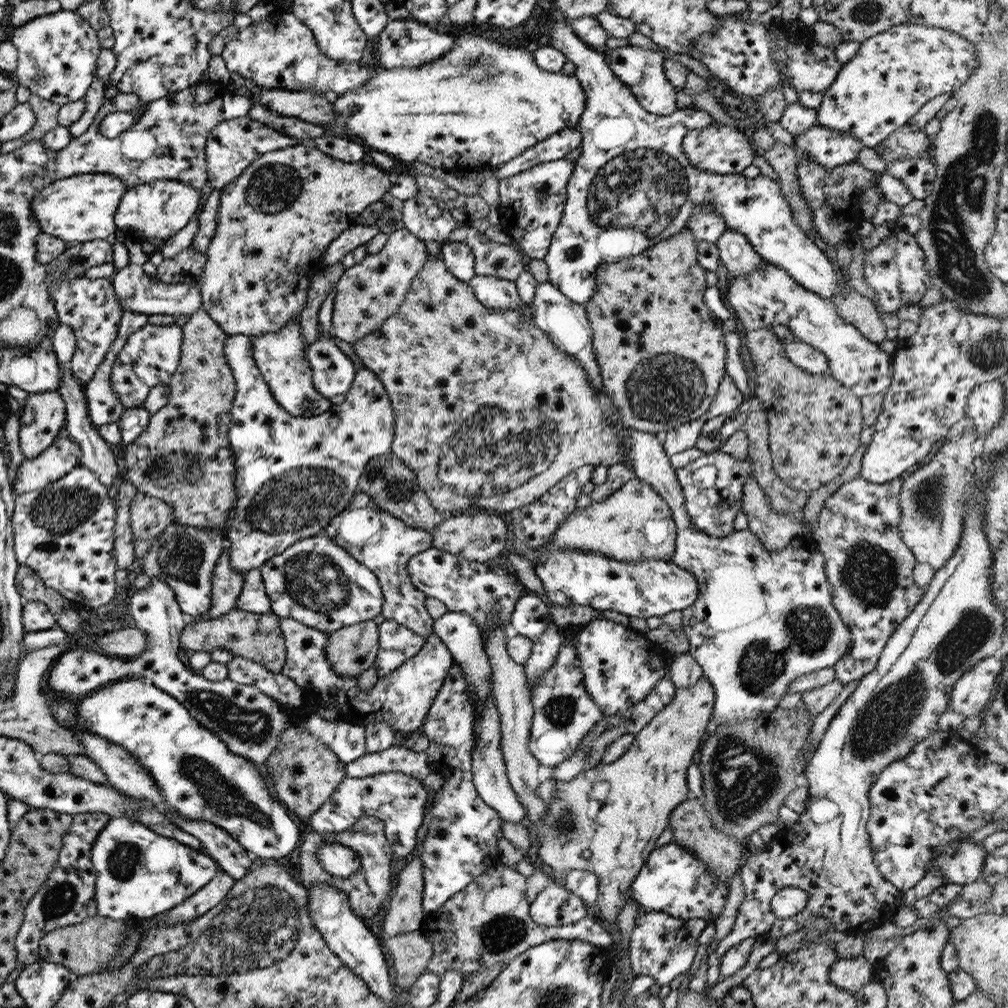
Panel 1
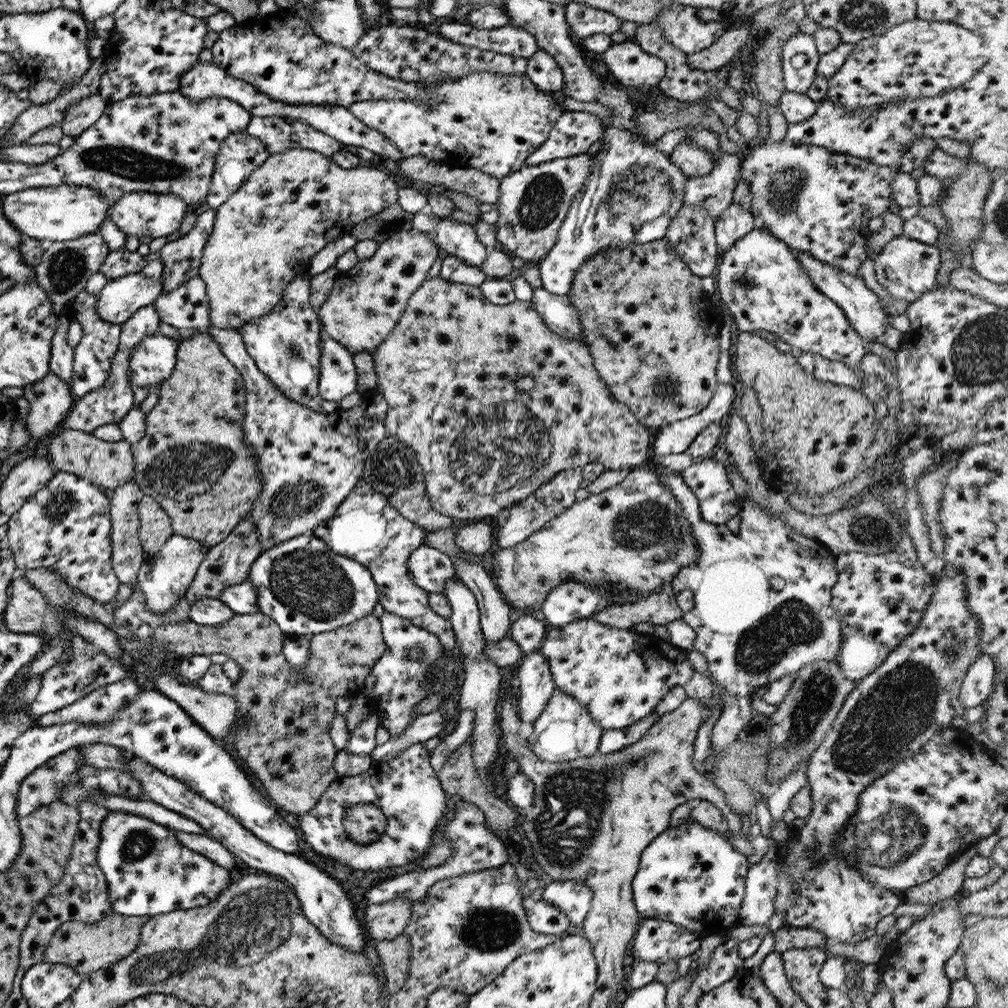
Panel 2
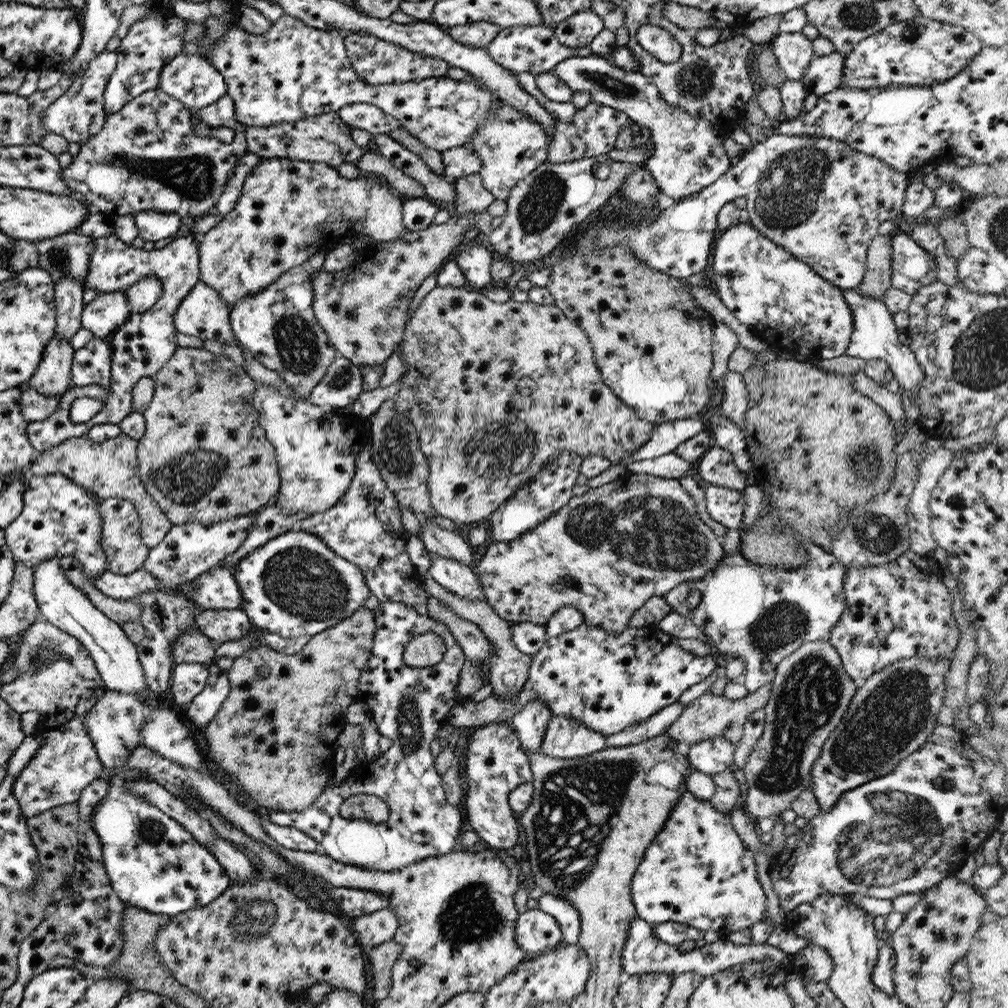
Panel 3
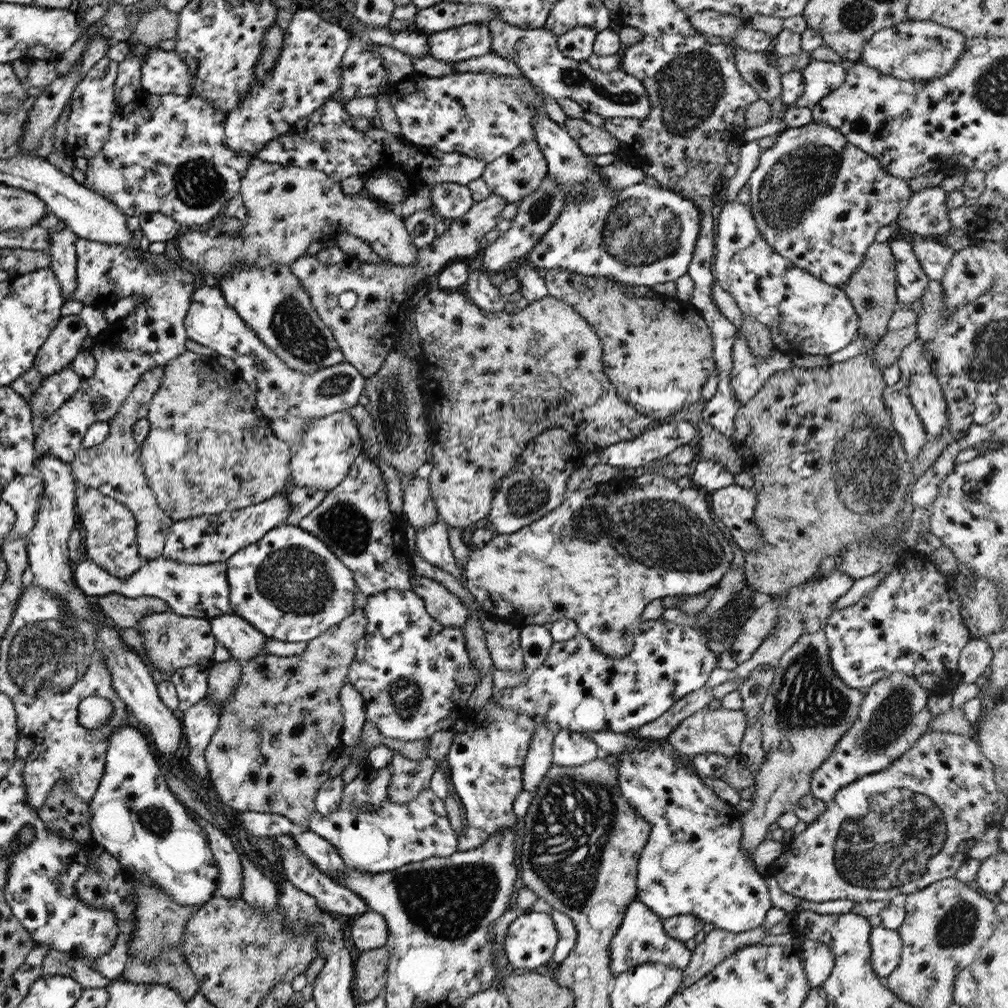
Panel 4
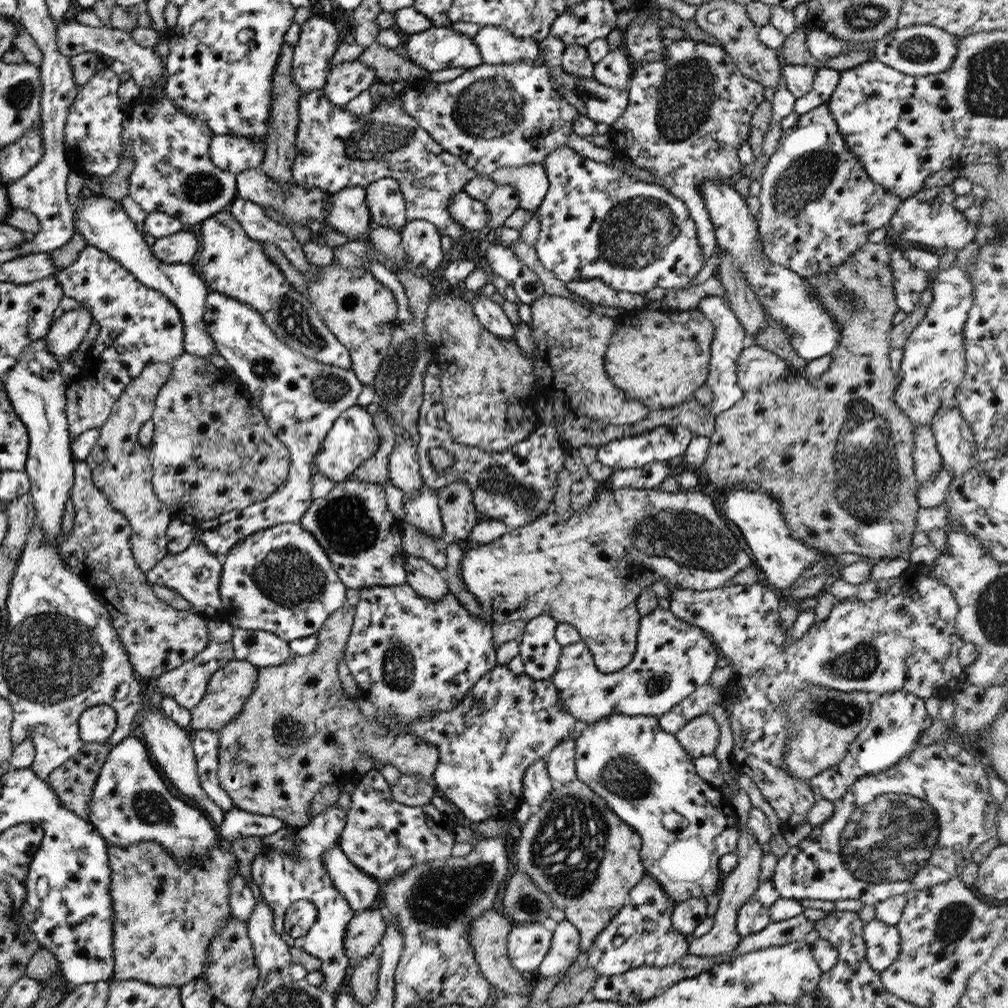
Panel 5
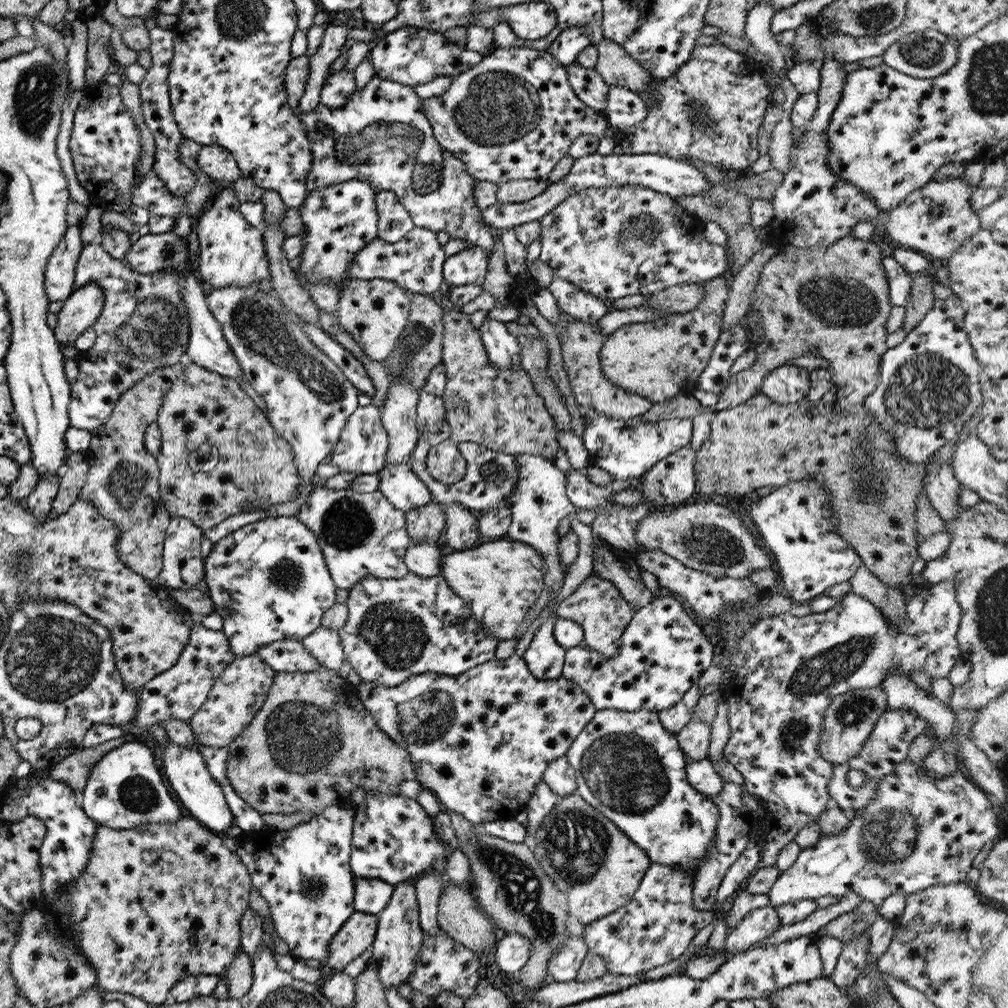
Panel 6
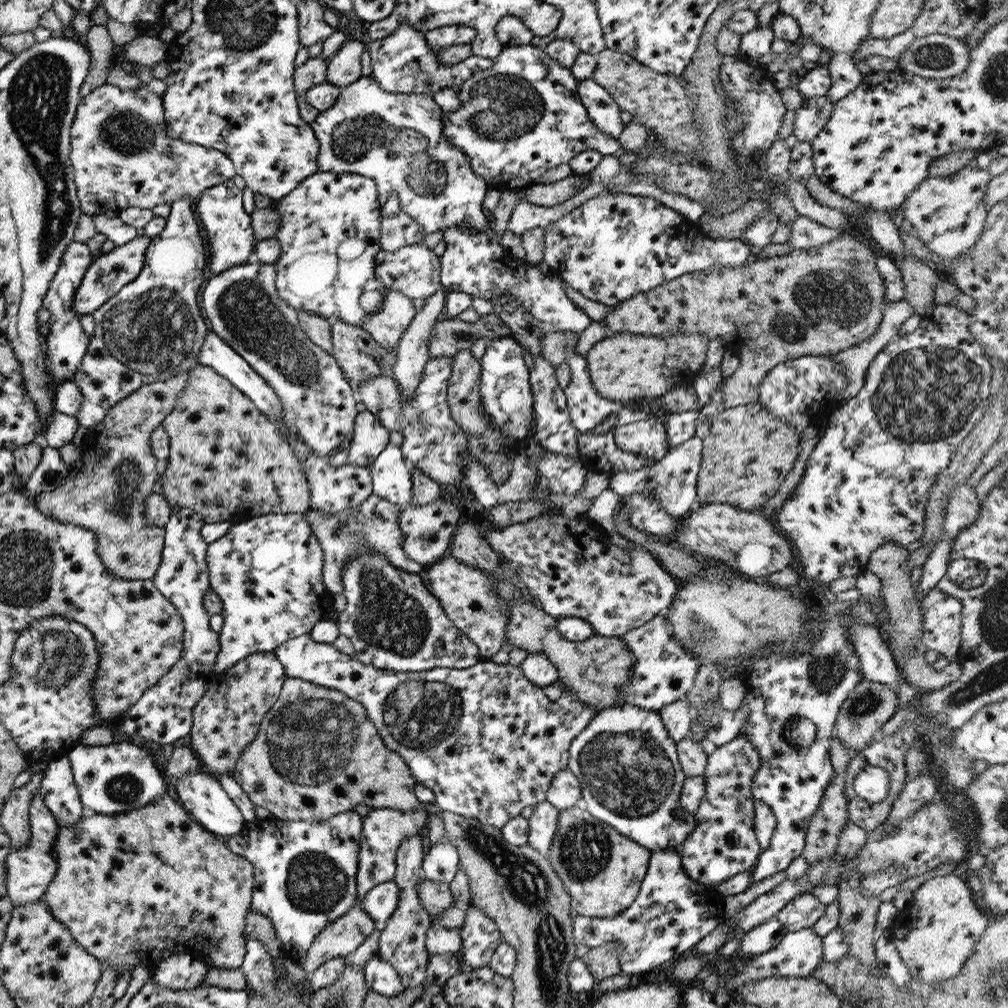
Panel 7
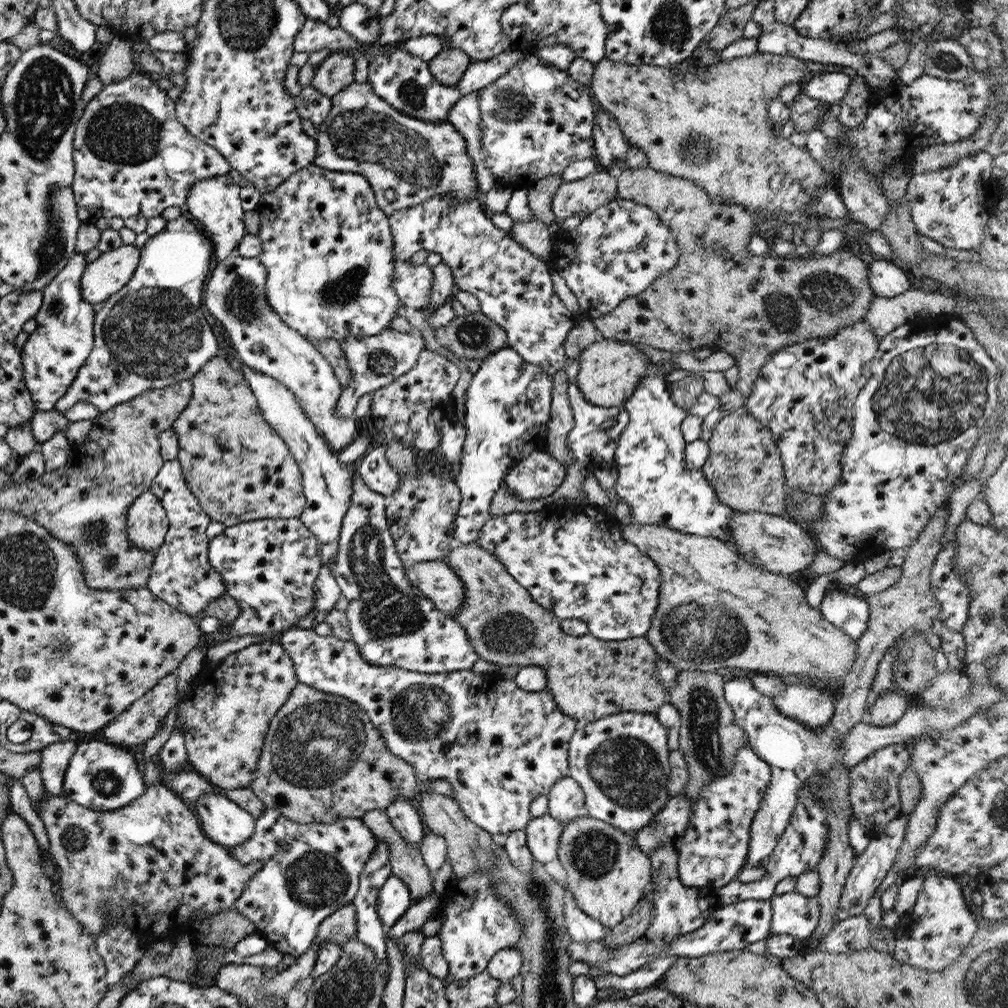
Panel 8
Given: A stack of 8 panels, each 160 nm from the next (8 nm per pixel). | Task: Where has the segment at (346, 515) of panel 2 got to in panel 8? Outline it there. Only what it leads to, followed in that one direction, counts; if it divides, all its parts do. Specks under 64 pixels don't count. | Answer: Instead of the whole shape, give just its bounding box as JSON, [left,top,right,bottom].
[295,565,341,630]

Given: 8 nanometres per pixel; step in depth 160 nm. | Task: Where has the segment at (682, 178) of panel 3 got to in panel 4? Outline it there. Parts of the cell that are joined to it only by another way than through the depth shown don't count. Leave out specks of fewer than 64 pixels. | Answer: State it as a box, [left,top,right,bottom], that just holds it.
[484,20,650,118]

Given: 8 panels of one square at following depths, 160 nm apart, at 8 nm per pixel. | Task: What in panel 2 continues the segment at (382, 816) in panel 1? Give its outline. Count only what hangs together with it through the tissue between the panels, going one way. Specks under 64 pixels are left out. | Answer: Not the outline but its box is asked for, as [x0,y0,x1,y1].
[296,743,447,873]

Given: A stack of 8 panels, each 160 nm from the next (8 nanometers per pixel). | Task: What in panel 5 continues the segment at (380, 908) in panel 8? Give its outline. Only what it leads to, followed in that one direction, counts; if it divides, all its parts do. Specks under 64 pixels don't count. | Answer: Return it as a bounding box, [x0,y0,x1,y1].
[322,846,380,912]

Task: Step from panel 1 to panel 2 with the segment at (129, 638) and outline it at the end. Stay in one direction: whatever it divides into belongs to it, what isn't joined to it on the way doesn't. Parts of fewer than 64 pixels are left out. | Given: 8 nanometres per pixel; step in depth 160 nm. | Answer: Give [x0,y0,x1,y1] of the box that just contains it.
[149,611,386,815]

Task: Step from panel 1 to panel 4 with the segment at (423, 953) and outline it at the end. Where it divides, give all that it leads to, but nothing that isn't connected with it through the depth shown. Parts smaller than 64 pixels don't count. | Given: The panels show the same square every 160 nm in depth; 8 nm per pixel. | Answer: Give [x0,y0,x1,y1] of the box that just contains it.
[353,947,388,1003]

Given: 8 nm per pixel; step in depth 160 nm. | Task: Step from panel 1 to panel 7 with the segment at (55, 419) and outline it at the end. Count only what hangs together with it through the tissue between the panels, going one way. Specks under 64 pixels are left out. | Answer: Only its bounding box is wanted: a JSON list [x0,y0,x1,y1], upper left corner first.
[71,235,150,317]

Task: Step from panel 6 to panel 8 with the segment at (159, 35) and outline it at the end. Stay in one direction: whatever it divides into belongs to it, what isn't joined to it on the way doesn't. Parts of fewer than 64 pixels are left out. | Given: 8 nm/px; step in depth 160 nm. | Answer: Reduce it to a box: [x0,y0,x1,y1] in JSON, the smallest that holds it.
[54,213,220,414]

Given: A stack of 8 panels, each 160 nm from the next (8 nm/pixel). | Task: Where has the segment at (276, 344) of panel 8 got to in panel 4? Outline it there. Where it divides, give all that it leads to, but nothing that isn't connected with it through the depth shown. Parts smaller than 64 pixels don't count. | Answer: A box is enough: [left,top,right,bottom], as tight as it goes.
[160,286,364,564]

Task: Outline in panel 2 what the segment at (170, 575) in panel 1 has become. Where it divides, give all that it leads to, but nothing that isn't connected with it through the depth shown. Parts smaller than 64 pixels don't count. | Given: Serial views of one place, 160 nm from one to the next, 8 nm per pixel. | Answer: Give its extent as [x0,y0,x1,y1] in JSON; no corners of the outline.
[188,596,233,627]

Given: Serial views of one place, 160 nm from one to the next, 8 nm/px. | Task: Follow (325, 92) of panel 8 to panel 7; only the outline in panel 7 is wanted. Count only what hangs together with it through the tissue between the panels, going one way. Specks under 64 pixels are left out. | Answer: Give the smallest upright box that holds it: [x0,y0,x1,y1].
[325,42,366,89]

